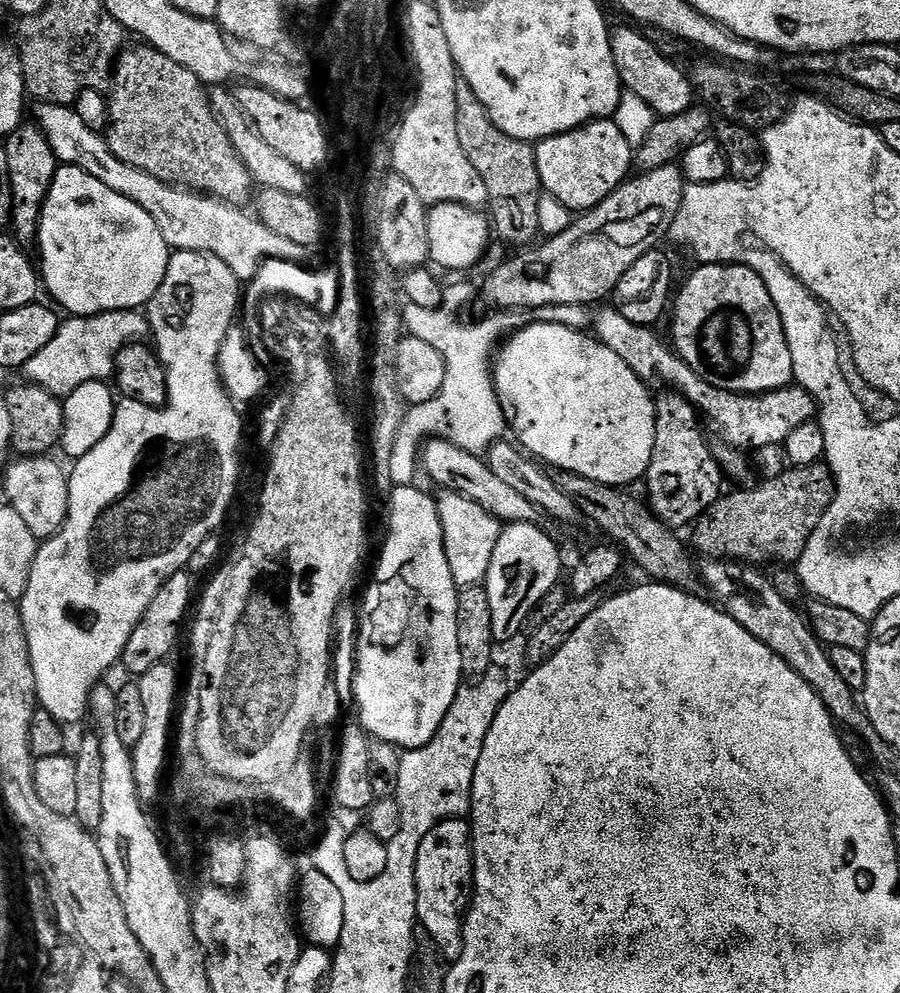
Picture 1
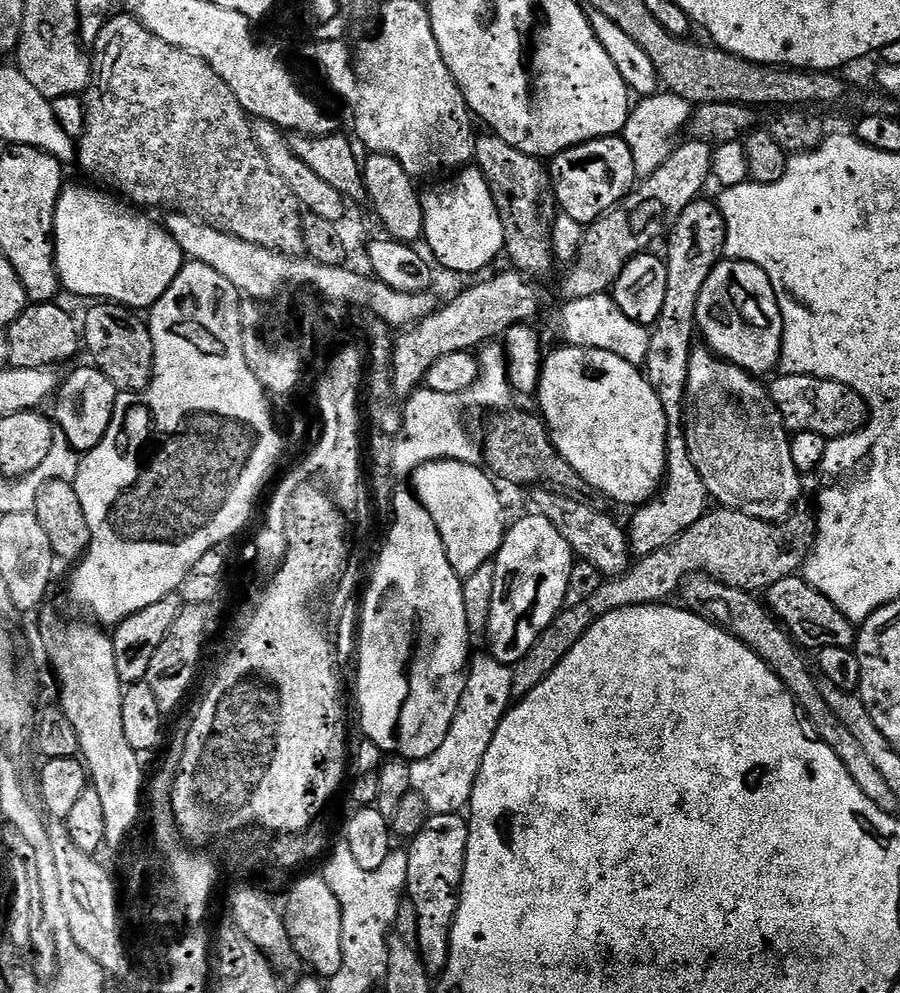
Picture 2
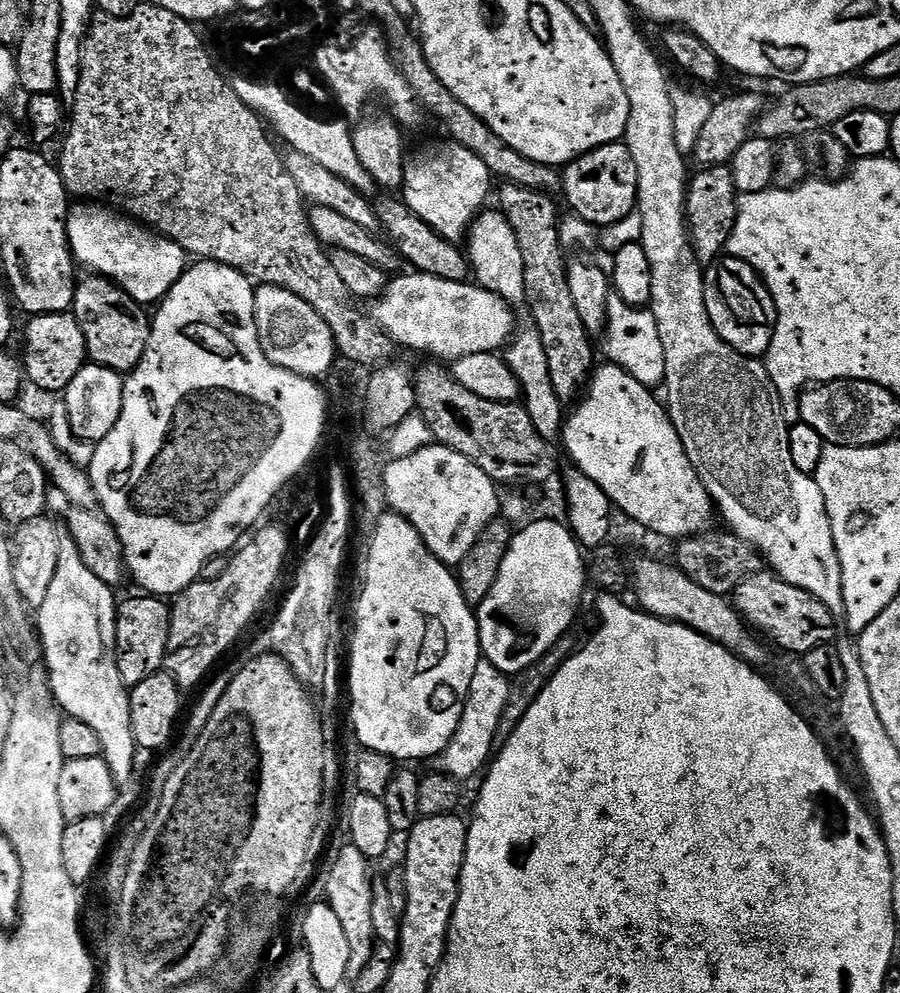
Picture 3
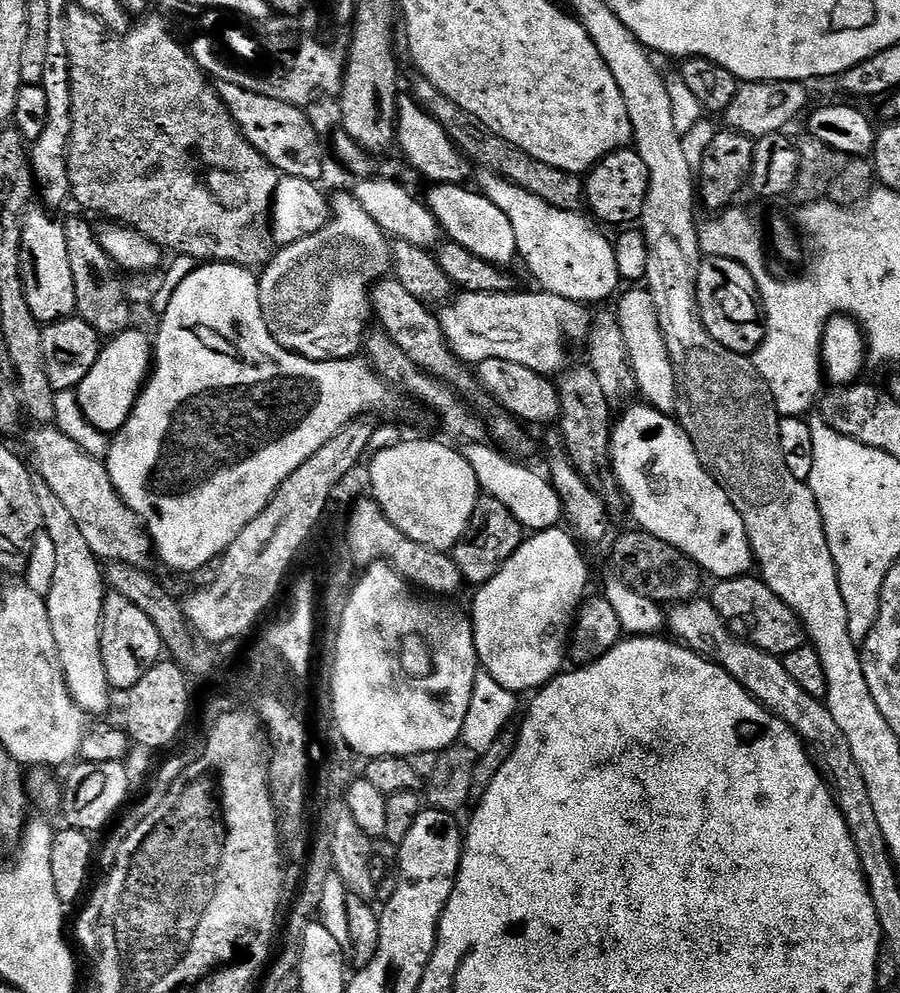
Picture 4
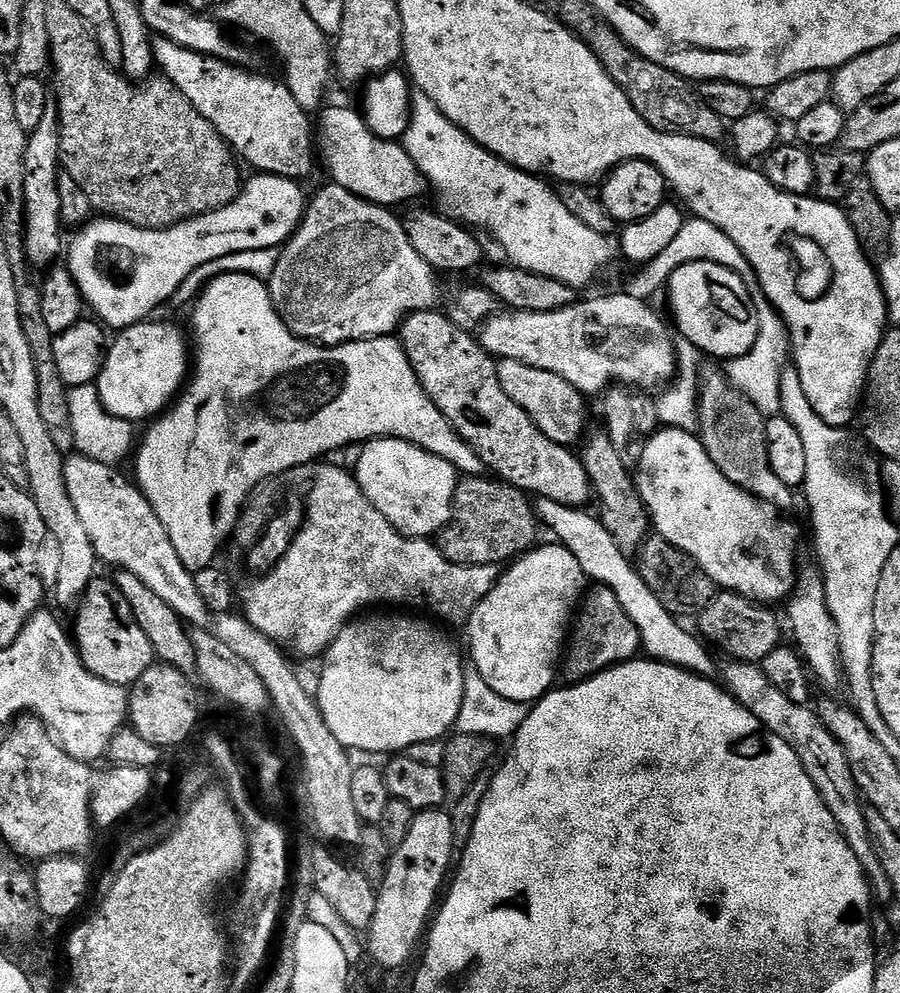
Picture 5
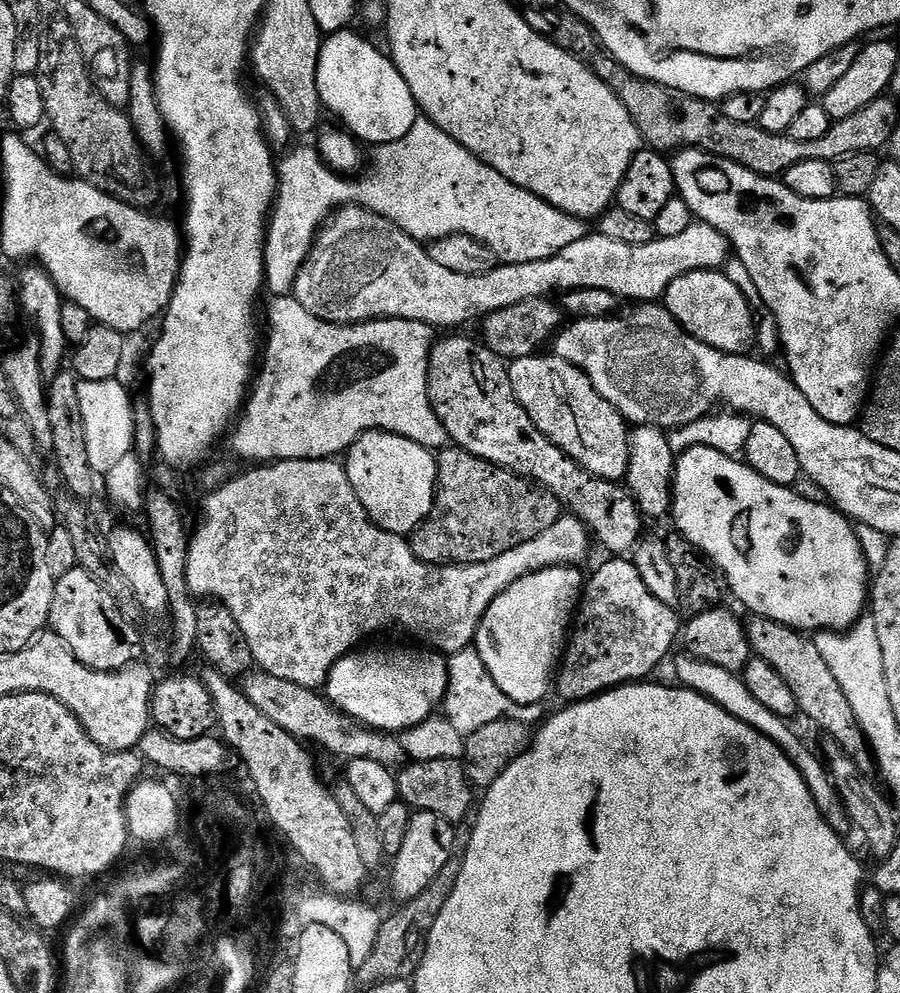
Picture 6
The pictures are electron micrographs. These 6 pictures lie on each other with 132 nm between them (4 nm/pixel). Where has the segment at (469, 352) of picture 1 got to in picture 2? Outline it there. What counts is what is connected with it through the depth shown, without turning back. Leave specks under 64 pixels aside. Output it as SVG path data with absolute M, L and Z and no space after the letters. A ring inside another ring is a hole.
M608 292L594 294L590 298L569 300L560 312L560 332L568 336L567 343L573 348L593 348L618 354L626 362L643 366L650 350L651 331L645 325L634 322L618 310ZM492 342L481 347L478 352L480 377L466 391L458 394L438 394L421 386L403 401L402 430L396 435L396 445L392 455L392 471L397 477L411 477L426 462L434 460L457 460L467 464L479 465L482 460L482 448L472 437L468 429L468 412L475 408L508 410L513 407L514 393L508 380L508 362L504 358L504 349L499 343Z

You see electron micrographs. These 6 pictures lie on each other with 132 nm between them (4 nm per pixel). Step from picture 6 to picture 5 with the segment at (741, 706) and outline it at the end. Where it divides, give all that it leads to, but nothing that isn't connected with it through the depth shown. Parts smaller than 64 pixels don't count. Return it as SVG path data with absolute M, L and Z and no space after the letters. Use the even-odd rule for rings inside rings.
M537 499L534 504L536 519L541 525L552 528L557 541L564 545L574 558L578 558L578 566L582 566L585 577L597 585L609 588L614 592L614 598L622 602L622 610L634 624L640 635L640 646L643 655L650 660L656 660L660 664L678 666L682 670L692 672L696 676L712 678L717 675L717 661L708 657L710 648L707 643L695 631L687 632L683 623L678 622L677 617L662 606L655 597L654 590L646 584L637 571L637 565L629 557L625 556L614 538L610 538L610 530L600 521L599 515L588 513L581 508L562 506L558 502Z

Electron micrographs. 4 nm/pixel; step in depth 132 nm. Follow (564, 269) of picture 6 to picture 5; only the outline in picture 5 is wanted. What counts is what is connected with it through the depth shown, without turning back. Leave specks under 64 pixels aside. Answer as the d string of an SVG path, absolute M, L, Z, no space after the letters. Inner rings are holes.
M333 182L326 184L325 188L313 200L311 197L307 201L304 220L300 223L300 228L294 233L291 240L279 249L272 275L267 277L266 280L272 305L276 307L276 312L282 318L285 326L302 340L310 340L313 344L331 346L334 344L348 344L351 340L373 340L376 336L392 336L410 314L433 311L439 305L436 303L439 300L441 303L442 300L442 292L440 296L441 277L436 269L431 268L426 262L426 258L422 258L422 254L418 254L418 250L414 250L414 246L410 246L410 238L406 238L401 217L399 215L396 217L397 213L395 211L381 208L376 204L371 204L370 201L355 196L338 184Z

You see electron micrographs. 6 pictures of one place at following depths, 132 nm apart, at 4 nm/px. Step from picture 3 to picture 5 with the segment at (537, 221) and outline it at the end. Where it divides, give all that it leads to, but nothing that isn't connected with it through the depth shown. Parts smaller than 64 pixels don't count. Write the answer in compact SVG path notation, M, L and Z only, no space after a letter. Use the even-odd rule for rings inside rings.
M597 430L589 431L583 437L578 448L578 455L586 474L592 483L595 503L600 503L598 515L600 521L610 530L610 538L618 545L625 556L632 558L639 553L645 540L650 536L650 517L648 507L640 497L640 491L636 489L636 482L633 473L626 465L625 457L614 450L614 442L610 442L607 432Z

